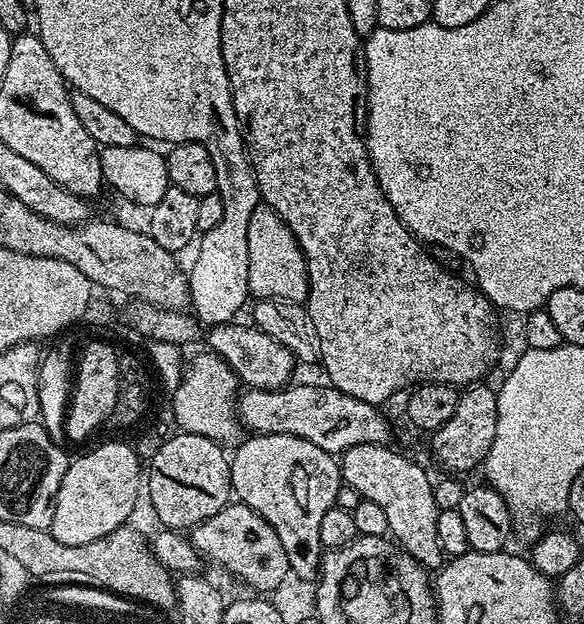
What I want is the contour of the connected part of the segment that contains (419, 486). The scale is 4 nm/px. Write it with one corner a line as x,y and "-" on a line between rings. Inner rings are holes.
388,443
351,446
339,456
341,479
359,490
363,500
383,506
392,539
401,551
415,558
426,570
440,569
447,557
439,546
439,534
435,532
438,510
433,494
434,481
429,480
423,465
391,447

